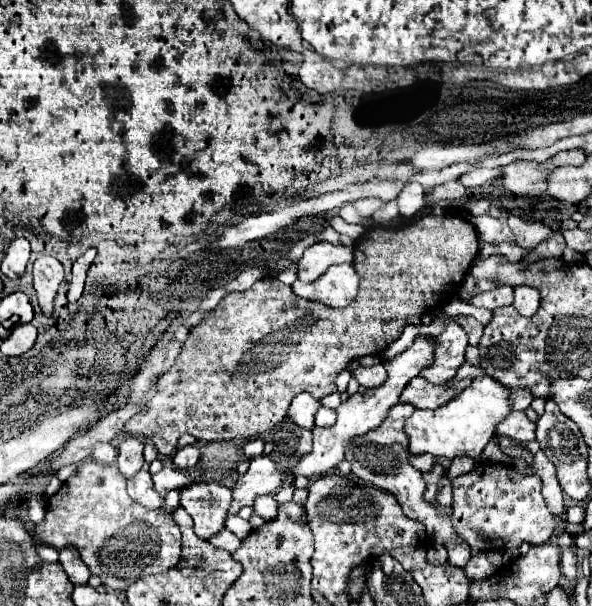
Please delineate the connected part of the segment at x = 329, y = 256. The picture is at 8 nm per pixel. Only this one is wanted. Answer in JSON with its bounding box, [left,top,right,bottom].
[298,242,354,282]

